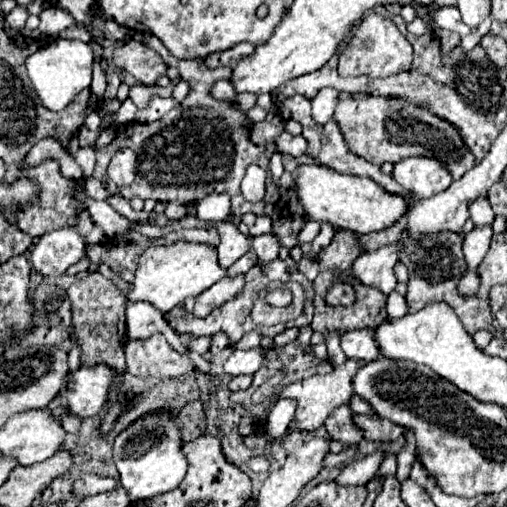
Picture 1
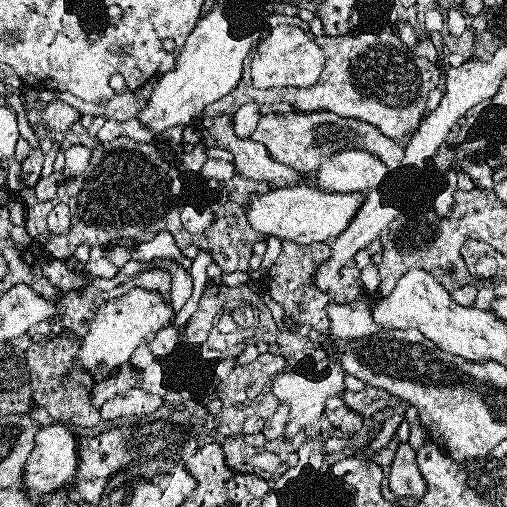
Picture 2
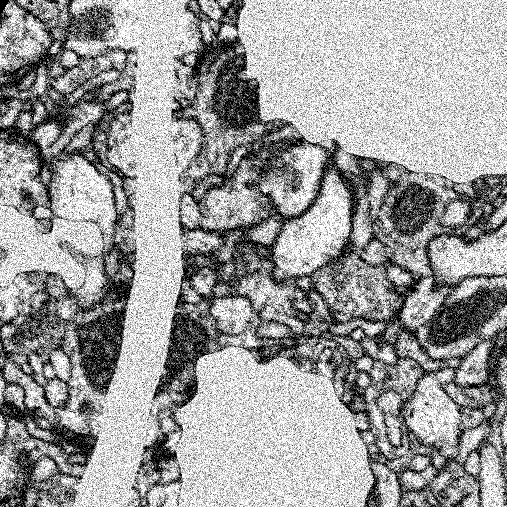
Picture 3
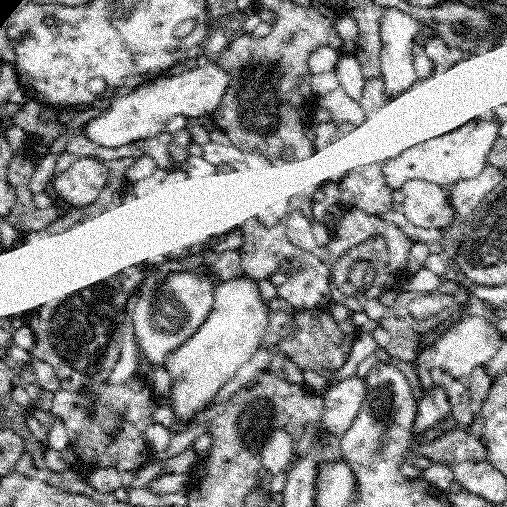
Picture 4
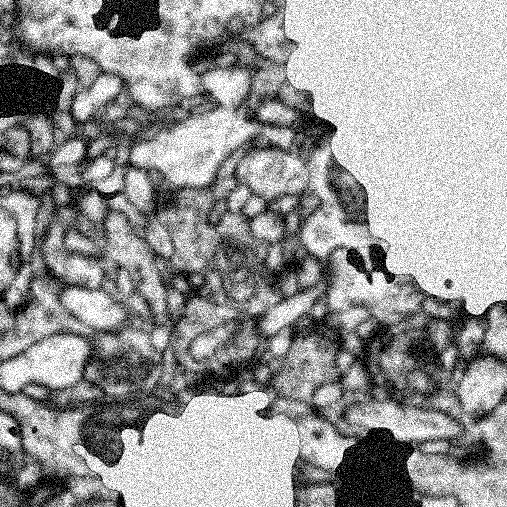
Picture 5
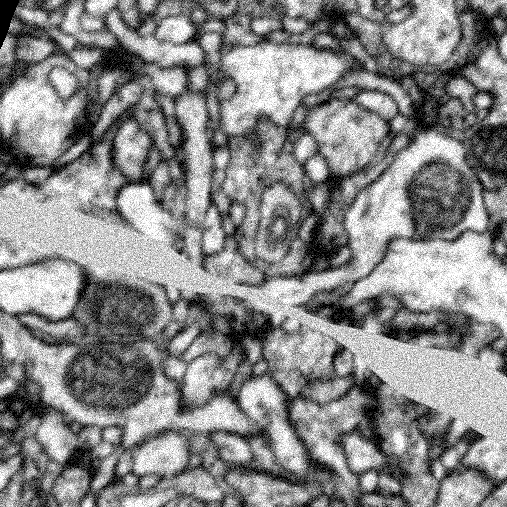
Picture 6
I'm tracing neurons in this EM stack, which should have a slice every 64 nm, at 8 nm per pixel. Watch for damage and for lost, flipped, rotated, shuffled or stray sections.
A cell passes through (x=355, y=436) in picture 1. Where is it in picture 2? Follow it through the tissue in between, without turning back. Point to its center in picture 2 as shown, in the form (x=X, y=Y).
(x=337, y=411)

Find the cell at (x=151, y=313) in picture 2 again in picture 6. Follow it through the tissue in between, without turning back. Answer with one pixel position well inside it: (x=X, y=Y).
(x=54, y=289)

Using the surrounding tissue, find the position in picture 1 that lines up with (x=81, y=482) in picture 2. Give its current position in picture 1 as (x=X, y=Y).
(x=94, y=426)

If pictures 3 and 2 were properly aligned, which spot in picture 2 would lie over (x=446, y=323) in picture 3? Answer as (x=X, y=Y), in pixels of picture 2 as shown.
(x=371, y=349)

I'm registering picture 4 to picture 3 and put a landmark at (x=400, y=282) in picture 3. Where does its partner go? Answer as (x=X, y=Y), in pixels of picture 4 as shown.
(x=318, y=380)

